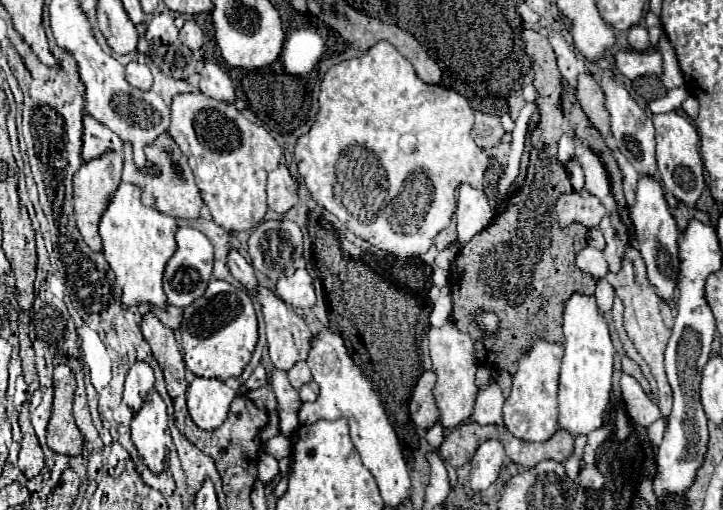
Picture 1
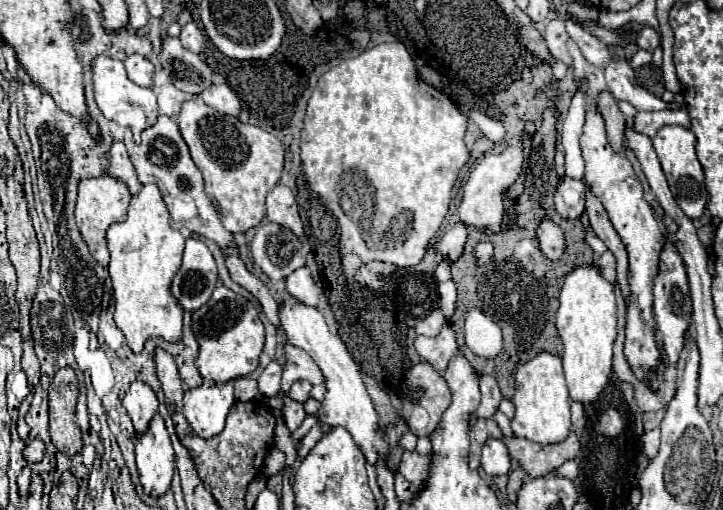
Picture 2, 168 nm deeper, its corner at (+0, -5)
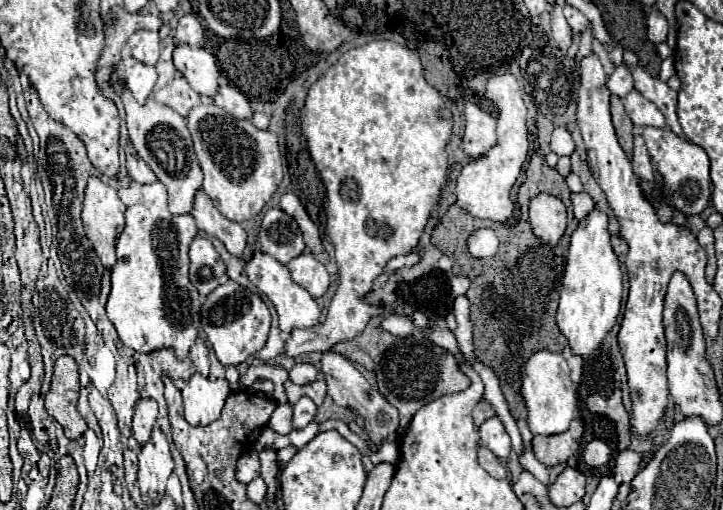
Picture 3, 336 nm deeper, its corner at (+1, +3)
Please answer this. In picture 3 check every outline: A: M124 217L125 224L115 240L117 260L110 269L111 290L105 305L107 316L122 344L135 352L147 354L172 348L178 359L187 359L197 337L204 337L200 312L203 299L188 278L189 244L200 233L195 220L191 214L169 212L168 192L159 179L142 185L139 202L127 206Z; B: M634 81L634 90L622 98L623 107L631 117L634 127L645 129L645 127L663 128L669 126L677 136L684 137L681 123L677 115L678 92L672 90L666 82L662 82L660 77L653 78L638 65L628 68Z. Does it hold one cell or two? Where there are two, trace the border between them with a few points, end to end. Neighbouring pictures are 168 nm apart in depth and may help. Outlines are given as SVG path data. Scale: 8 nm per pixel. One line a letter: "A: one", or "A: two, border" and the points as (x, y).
A: one
B: two, border (634, 90), (640, 92), (660, 111), (664, 116), (666, 124)

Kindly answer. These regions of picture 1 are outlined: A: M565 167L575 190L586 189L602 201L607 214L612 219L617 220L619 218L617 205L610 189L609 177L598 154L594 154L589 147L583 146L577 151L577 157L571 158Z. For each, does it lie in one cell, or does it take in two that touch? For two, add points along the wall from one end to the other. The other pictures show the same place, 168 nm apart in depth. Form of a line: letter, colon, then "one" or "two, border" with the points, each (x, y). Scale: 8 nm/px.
A: two, border (577, 156), (584, 177), (584, 187)

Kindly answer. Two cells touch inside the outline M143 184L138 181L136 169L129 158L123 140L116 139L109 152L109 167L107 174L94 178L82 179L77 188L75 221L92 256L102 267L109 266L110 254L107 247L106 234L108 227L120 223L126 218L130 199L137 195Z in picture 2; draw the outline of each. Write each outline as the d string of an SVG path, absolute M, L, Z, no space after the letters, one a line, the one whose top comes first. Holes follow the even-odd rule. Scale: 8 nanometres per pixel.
M116 139L110 148L107 174L125 182L132 197L137 195L143 187L143 184L138 181L136 169L129 158L123 140Z
M108 174L94 178L82 179L77 188L77 202L75 207L75 221L92 256L102 267L109 266L110 254L107 247L106 234L108 227L120 223L126 218L128 205L132 198L128 186L122 180Z

